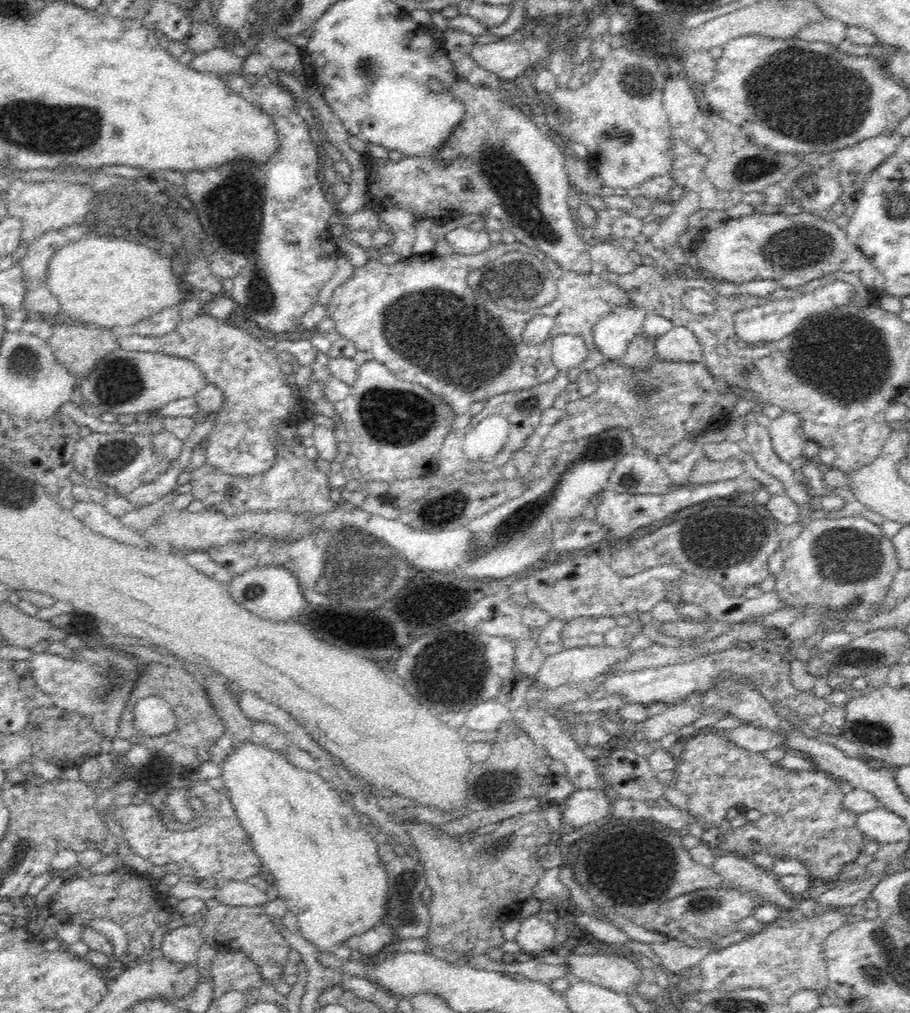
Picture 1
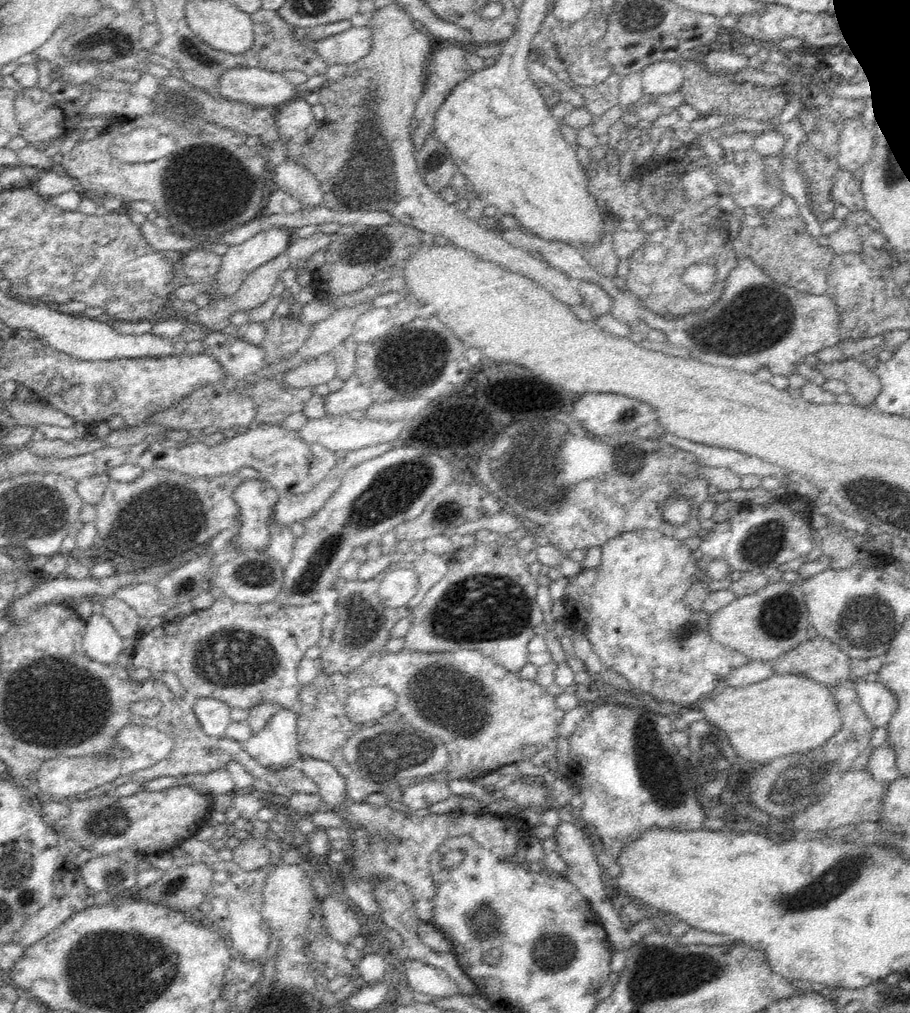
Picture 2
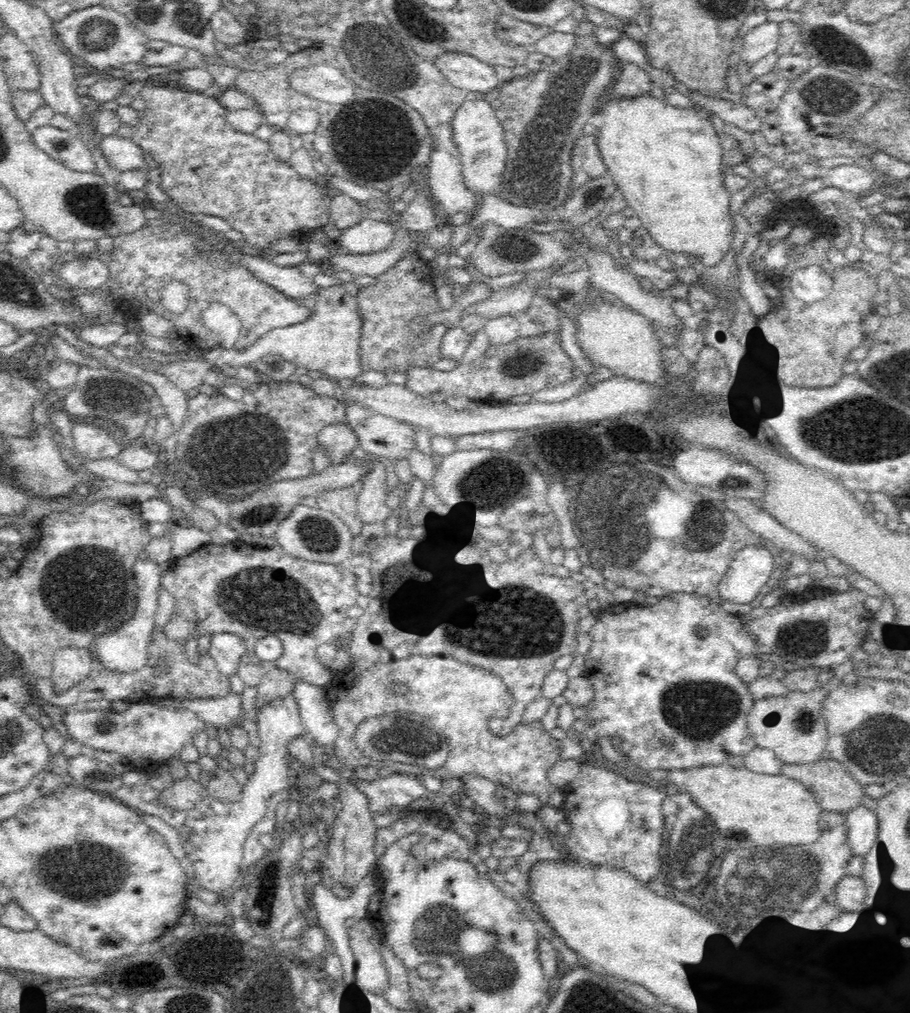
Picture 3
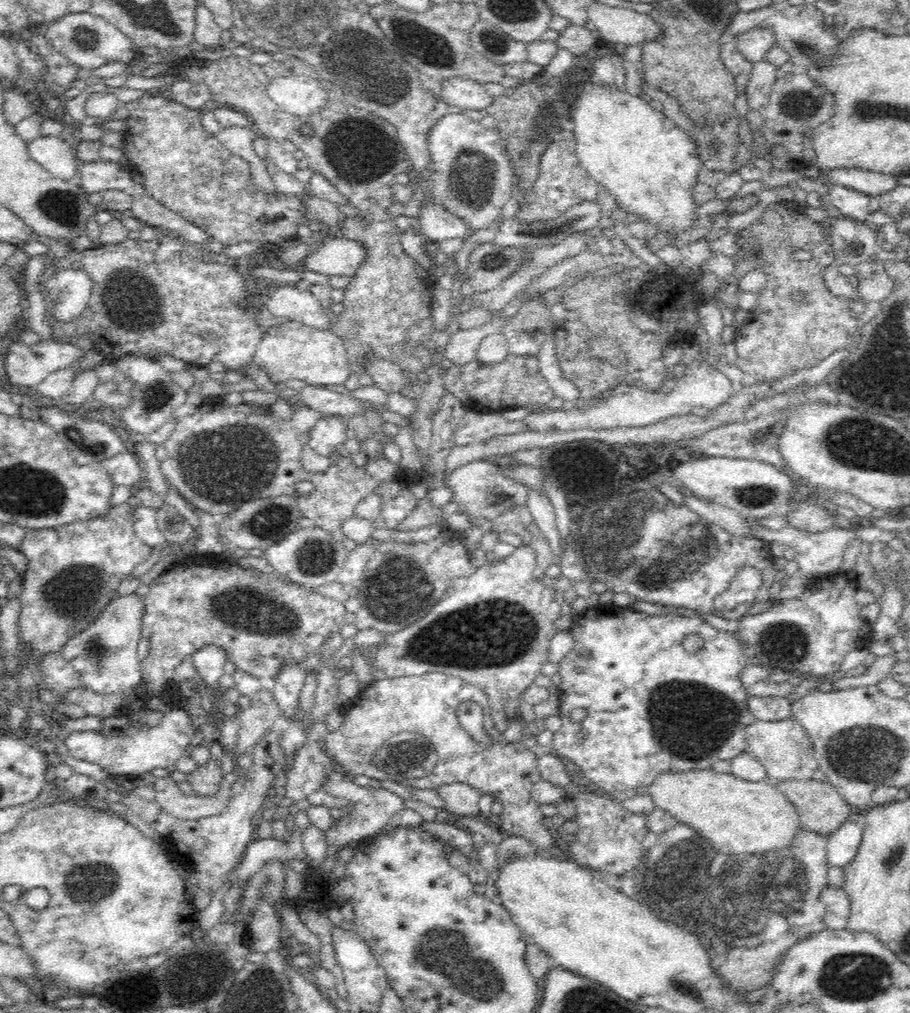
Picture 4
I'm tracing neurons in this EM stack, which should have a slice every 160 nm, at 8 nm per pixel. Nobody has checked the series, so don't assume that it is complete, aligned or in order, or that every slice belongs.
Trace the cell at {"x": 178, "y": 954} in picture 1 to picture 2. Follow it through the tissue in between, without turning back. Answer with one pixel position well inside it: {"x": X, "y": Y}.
{"x": 660, "y": 77}

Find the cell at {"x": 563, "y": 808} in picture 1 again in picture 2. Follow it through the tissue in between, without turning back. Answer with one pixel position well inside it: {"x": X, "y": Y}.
{"x": 241, "y": 259}

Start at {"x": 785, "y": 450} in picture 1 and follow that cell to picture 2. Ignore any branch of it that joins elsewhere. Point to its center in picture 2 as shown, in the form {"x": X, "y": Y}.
{"x": 104, "y": 643}

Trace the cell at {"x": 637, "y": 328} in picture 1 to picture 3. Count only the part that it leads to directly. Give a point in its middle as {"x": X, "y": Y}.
{"x": 213, "y": 834}

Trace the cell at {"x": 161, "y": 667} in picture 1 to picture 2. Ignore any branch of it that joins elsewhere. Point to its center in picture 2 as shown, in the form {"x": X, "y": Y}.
{"x": 696, "y": 234}

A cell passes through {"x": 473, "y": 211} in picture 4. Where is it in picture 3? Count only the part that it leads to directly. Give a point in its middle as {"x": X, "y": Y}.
{"x": 478, "y": 132}

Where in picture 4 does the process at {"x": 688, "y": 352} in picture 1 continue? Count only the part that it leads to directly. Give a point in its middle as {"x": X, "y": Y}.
{"x": 210, "y": 661}

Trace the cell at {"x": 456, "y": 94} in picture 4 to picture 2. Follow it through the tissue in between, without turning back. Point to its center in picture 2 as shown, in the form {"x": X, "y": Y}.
{"x": 255, "y": 87}

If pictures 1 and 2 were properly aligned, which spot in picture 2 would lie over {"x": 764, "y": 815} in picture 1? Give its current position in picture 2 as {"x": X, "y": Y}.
{"x": 92, "y": 247}

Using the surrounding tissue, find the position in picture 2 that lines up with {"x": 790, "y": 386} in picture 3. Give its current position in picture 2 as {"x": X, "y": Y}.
{"x": 666, "y": 304}

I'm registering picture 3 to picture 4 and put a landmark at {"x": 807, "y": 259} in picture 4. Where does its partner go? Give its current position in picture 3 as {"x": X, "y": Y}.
{"x": 813, "y": 249}

